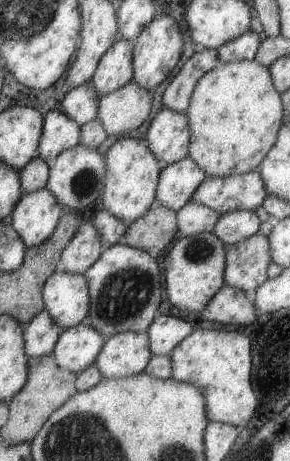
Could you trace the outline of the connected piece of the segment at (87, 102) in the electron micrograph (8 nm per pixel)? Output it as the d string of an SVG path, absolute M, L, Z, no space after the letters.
M85 82L77 88L68 89L61 100L61 110L81 127L96 118L99 99L91 83Z

